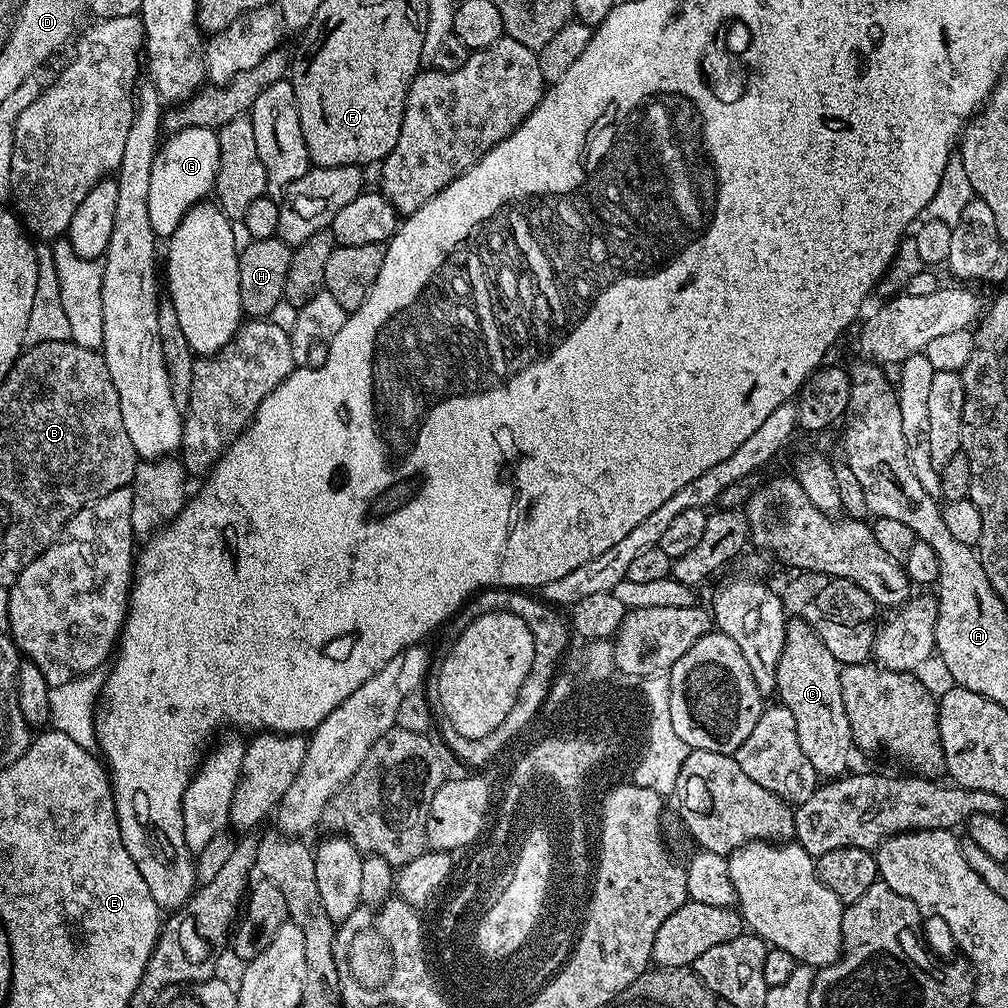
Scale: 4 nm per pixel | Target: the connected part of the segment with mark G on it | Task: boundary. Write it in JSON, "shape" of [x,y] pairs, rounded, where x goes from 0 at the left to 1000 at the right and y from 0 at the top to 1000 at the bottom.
{"shape":[[[183,127],[180,131],[172,131],[170,134],[166,136],[156,146],[155,156],[153,157],[153,169],[149,173],[149,224],[153,224],[153,228],[155,229],[156,235],[166,236],[170,234],[173,228],[177,228],[177,220],[181,220],[181,216],[186,212],[191,204],[199,201],[203,197],[202,194],[211,189],[214,185],[214,174],[216,173],[216,134],[211,128],[208,127]]]}

